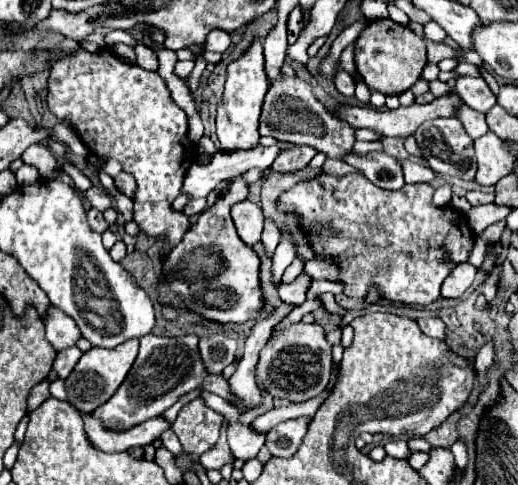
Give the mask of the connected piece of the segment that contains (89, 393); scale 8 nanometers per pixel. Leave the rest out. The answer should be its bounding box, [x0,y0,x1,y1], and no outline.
[65,338,139,412]

